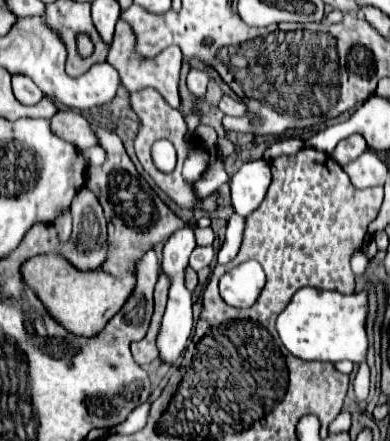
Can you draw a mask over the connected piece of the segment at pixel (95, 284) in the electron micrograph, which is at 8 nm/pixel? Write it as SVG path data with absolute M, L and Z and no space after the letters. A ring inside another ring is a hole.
M109 164L107 172L105 166L101 168L101 190L99 190L99 198L101 202L107 206L107 214L109 214L109 238L107 238L107 260L89 272L83 272L79 268L75 268L65 256L61 254L41 254L41 256L33 256L25 262L25 268L21 270L25 276L25 282L29 286L33 286L33 290L37 292L37 296L43 300L43 304L47 306L49 314L59 322L65 324L65 328L69 328L69 332L77 334L77 336L95 336L99 334L105 324L121 310L121 306L129 300L129 296L135 290L137 284L137 260L143 258L145 252L149 252L151 248L155 248L157 244L163 244L165 240L169 240L171 234L175 234L179 228L187 226L187 222L183 222L177 214L173 214L165 202L151 190L151 186L139 176L137 170L131 168L133 164Z

